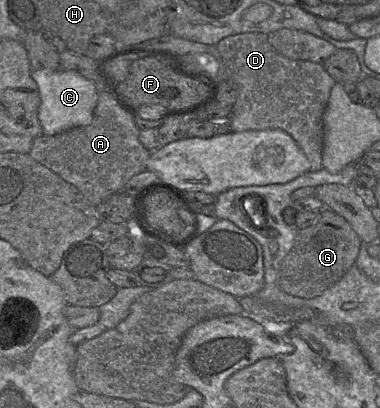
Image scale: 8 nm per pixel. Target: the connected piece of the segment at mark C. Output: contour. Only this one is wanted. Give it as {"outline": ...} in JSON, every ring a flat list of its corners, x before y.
{"outline":[[32,70,32,78,36,82,40,106,38,118,44,135,55,135,69,129,89,125,94,116,98,93,102,86,73,70]]}

